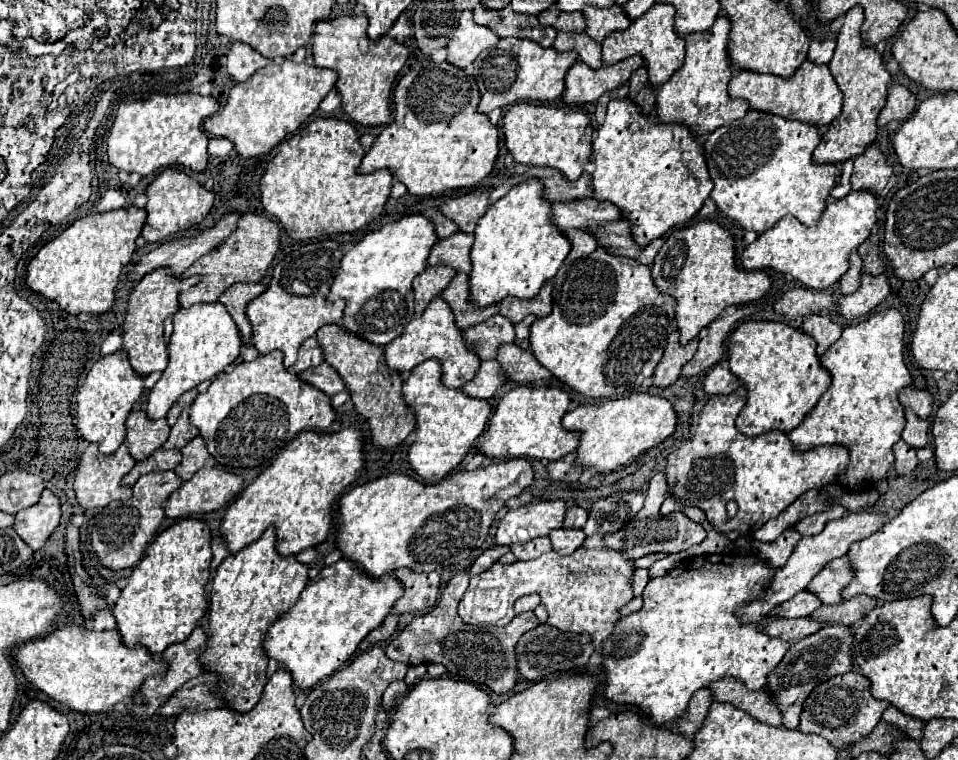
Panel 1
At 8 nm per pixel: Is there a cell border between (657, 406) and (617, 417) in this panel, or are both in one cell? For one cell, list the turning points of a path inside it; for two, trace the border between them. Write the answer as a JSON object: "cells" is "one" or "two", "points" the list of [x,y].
{"cells":"one","points":[[640,412]]}

